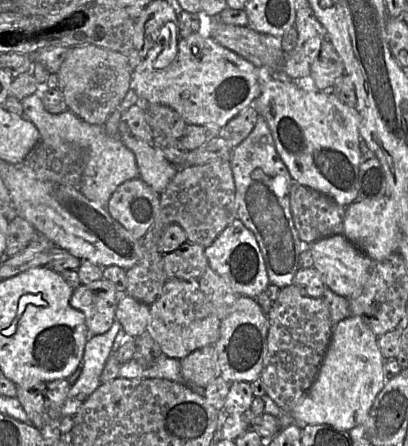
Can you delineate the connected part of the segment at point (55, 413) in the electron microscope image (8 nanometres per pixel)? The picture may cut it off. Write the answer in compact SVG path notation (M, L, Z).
M68 380L40 383L28 389L17 387L17 399L26 412L30 424L41 430L48 424L56 424L68 397L71 385Z

